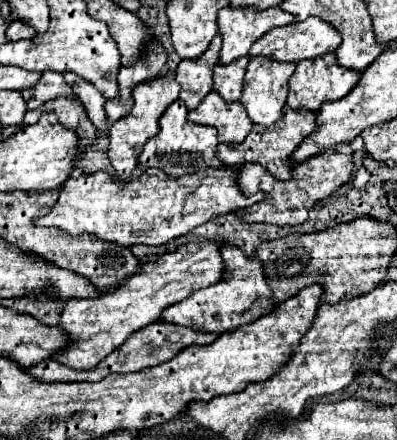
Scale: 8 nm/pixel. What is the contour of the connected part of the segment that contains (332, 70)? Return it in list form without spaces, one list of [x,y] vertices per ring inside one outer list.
[[[333,52],[323,54],[319,58],[313,60],[301,60],[293,72],[293,76],[289,78],[289,96],[287,96],[287,106],[293,110],[305,108],[305,110],[319,110],[321,104],[325,102],[335,102],[341,100],[343,96],[347,96],[355,84],[359,82],[361,74],[357,70],[349,70],[339,66],[337,58]]]

